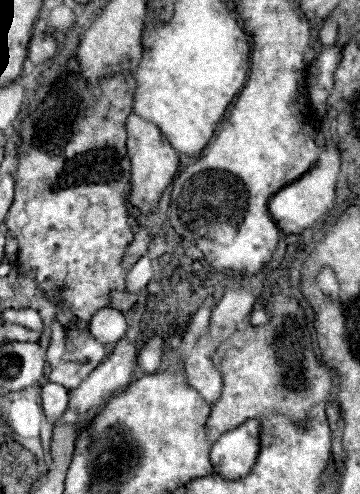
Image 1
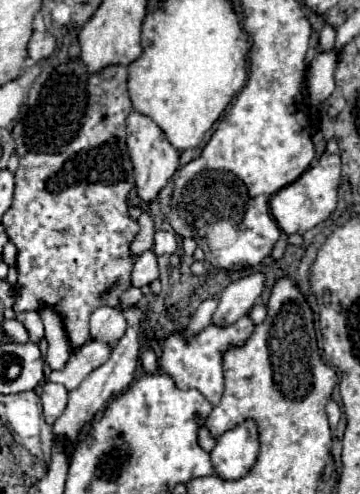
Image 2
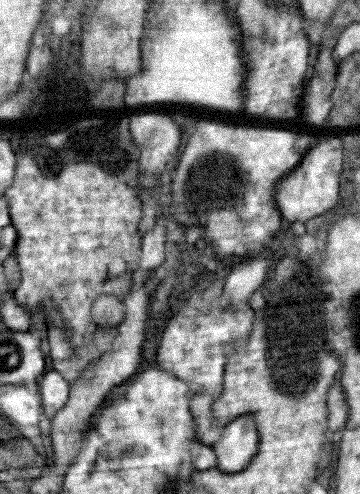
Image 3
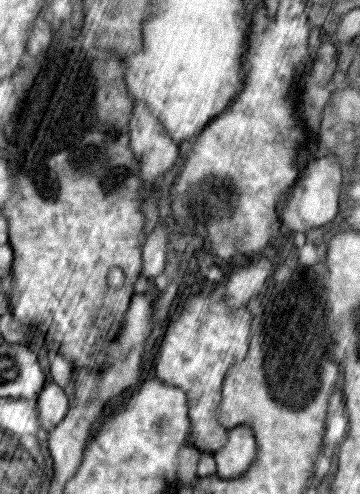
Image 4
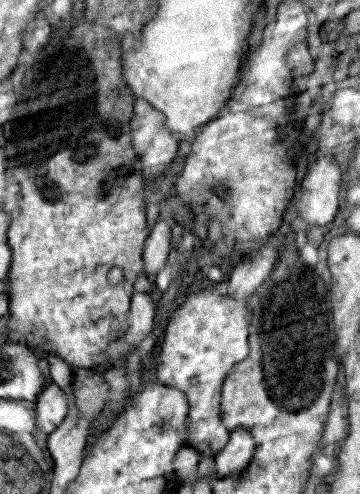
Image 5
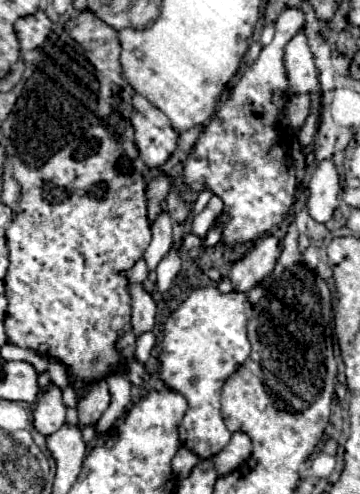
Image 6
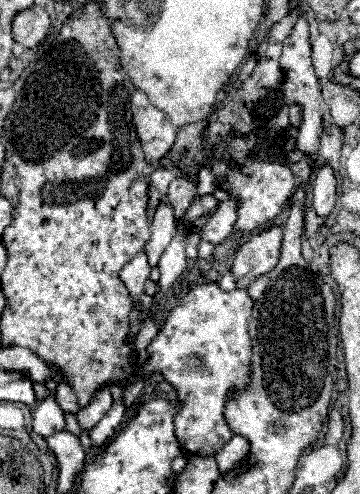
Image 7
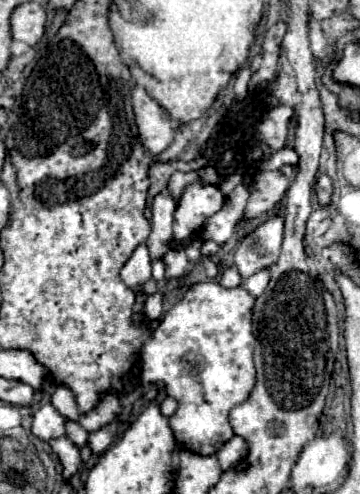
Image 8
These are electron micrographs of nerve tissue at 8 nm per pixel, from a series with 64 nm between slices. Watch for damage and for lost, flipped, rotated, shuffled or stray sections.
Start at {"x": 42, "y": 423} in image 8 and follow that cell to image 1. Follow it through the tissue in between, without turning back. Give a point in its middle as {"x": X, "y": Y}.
{"x": 56, "y": 399}

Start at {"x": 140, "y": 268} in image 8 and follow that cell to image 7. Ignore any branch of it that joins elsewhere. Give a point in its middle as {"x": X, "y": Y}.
{"x": 137, "y": 272}

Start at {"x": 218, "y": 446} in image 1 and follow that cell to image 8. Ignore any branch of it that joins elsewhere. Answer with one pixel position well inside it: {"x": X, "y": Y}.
{"x": 232, "y": 453}

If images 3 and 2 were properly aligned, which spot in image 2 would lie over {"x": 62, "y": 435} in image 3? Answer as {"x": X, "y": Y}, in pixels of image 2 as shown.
{"x": 61, "y": 445}

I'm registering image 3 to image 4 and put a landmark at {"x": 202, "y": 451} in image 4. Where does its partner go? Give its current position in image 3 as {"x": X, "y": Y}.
{"x": 203, "y": 444}

